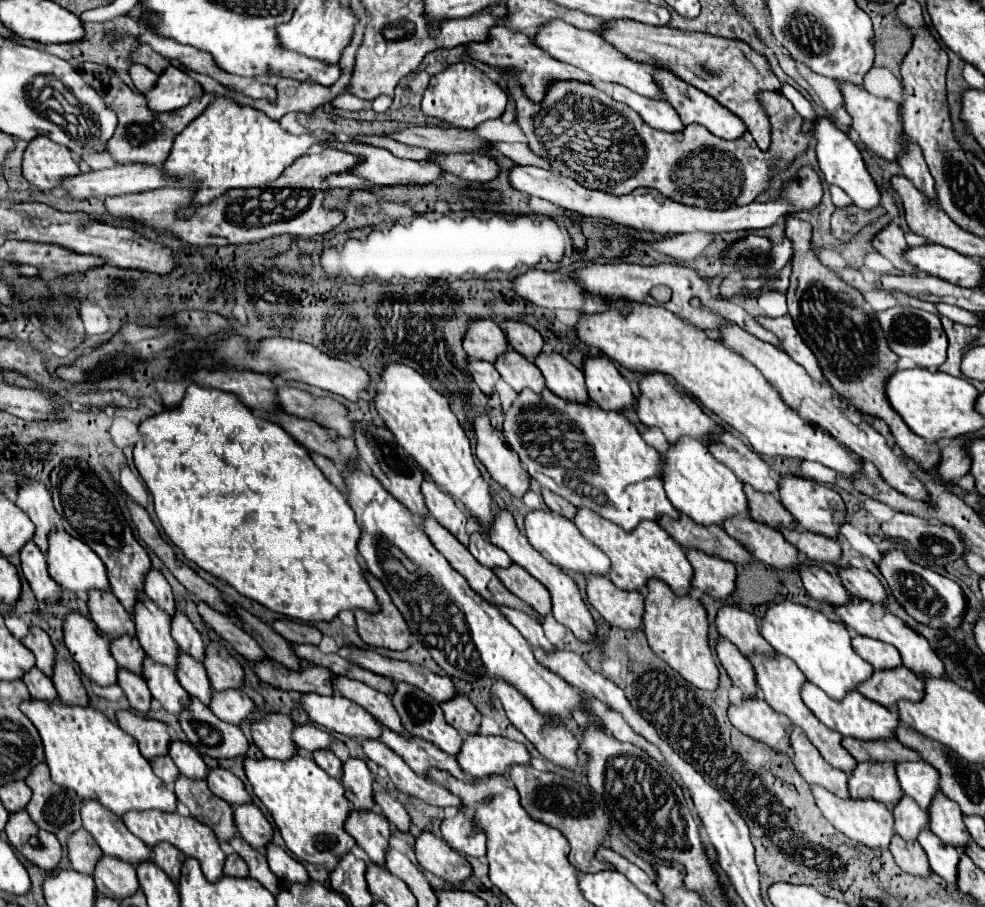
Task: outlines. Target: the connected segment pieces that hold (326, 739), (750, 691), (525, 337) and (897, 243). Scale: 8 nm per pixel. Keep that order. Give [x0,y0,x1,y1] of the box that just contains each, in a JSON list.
[[293,726,331,752],[715,638,757,696],[503,320,545,360],[873,224,919,274]]

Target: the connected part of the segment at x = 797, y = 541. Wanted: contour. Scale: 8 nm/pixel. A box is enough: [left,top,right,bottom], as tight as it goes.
[781,526,841,564]

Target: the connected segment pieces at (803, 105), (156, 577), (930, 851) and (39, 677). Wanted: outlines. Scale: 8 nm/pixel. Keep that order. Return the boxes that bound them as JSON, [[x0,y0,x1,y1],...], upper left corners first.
[[781,84,817,124],[145,568,175,616],[917,828,959,882],[21,668,57,702]]

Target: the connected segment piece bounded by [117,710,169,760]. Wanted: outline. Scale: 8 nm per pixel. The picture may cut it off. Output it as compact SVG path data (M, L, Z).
M129 710L117 712L117 724L137 740L139 750L147 760L169 752L169 734L165 724L141 714L133 714Z

